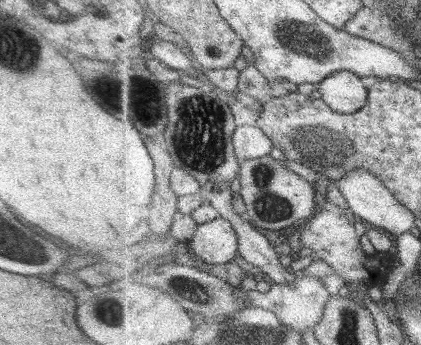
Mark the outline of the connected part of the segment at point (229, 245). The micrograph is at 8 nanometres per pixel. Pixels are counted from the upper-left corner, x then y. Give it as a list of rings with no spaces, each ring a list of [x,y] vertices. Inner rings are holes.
[[[219,217],[198,225],[189,242],[193,252],[211,264],[231,263],[239,254],[239,236],[228,219]]]

